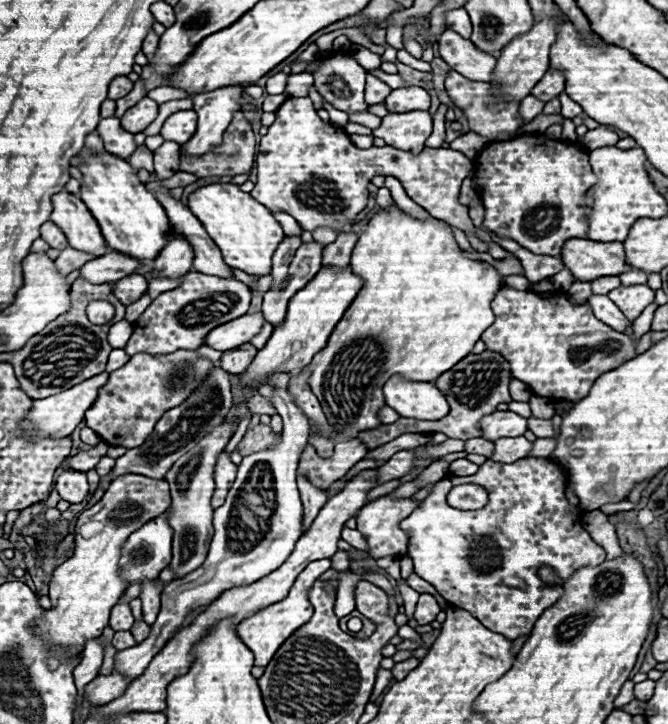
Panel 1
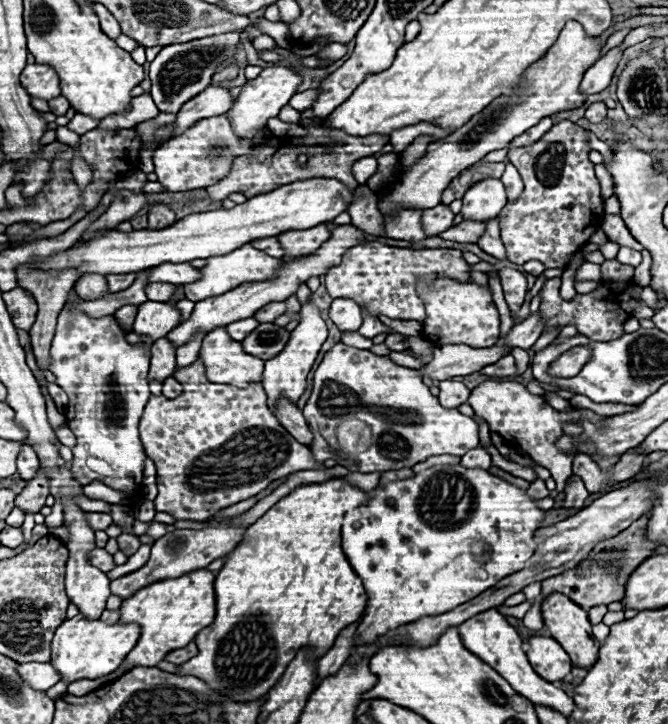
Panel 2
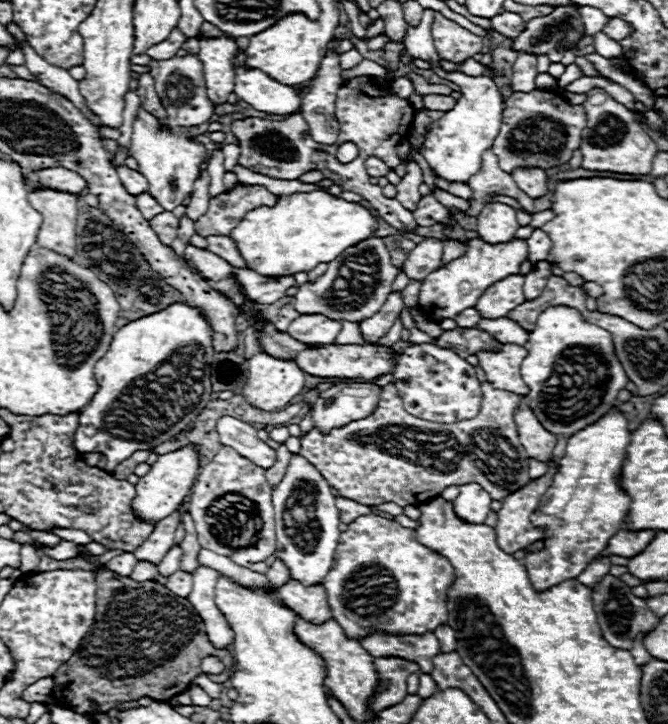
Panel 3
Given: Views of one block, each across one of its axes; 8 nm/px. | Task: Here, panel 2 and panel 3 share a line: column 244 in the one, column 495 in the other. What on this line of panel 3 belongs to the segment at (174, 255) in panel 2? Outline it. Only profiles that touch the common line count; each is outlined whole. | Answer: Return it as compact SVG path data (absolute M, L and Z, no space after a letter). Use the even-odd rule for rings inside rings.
M488 202L478 214L478 236L488 244L500 244L514 238L518 230L516 210L502 202Z

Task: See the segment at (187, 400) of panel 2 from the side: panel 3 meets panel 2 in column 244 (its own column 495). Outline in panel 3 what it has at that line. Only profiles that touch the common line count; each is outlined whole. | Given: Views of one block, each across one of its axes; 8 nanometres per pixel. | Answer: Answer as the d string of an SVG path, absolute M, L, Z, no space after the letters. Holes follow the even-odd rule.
M482 382L482 394L484 402L476 418L440 426L408 414L402 406L398 390L388 384L384 386L374 414L342 428L334 428L328 434L312 428L308 434L300 436L300 454L324 474L328 484L338 490L342 498L350 498L366 506L378 506L384 502L394 502L398 506L420 504L428 498L440 496L446 486L470 482L480 484L494 500L502 500L530 480L528 456L518 440L514 424L514 408L520 404L522 396L498 390L490 382ZM390 426L412 432L410 460L400 454L390 454L390 450L382 448L382 444L376 444L378 440L388 442Z

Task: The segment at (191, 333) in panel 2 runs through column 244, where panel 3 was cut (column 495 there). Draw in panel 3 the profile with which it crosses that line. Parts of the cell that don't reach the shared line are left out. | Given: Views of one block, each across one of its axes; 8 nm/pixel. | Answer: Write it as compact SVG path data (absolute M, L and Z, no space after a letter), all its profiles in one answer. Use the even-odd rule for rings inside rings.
M512 274L510 278L504 278L502 282L496 282L482 294L478 300L476 310L482 314L482 318L502 318L522 302L526 302L524 292L524 276L522 274Z

